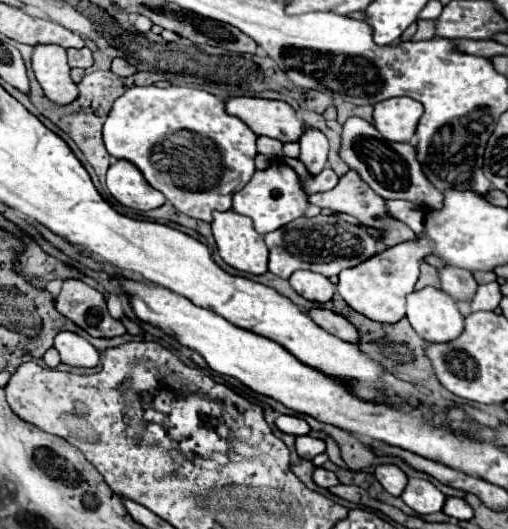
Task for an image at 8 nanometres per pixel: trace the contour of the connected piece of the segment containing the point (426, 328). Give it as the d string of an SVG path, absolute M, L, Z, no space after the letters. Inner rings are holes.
M425 286L407 296L407 318L427 342L449 342L463 332L457 302L435 286Z

